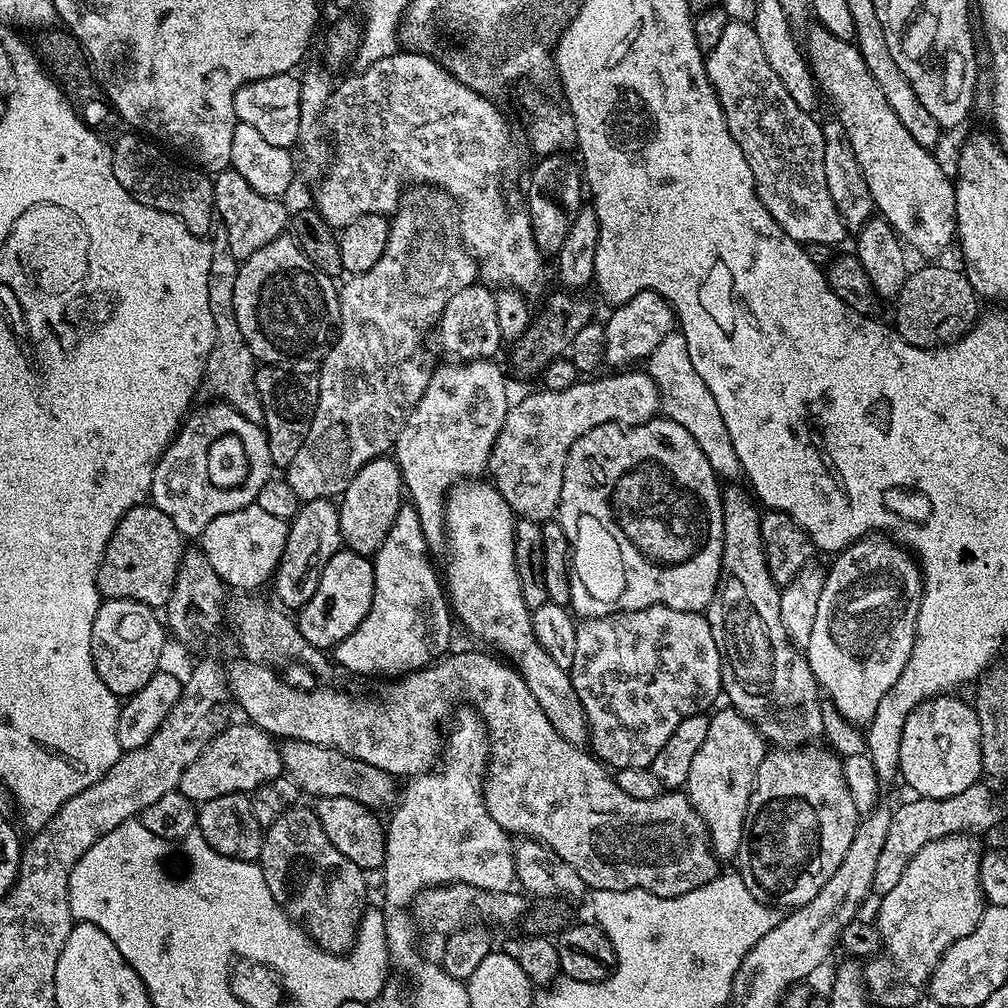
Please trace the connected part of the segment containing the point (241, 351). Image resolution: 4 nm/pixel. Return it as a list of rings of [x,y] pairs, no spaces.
[[[217,227],[211,233],[210,240],[212,257],[210,258],[210,282],[208,285],[210,286],[210,318],[214,318],[214,346],[210,350],[210,358],[206,362],[202,392],[203,395],[208,395],[208,398],[213,401],[228,404],[234,410],[238,410],[238,414],[242,414],[242,418],[246,418],[255,424],[263,425],[262,398],[258,394],[258,382],[256,381],[258,361],[252,355],[246,338],[242,338],[242,330],[238,330],[238,318],[234,314],[234,281],[238,279],[240,264],[234,258],[234,254],[230,254],[224,228]]]

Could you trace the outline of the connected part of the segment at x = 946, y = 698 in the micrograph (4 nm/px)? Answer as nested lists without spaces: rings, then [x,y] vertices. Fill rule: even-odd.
[[[945,694],[942,696],[933,696],[932,699],[922,702],[918,707],[909,711],[906,718],[906,726],[902,731],[901,742],[901,762],[899,775],[904,776],[904,780],[913,788],[917,797],[925,796],[926,798],[950,798],[950,794],[962,794],[962,790],[970,790],[970,786],[974,786],[982,776],[984,767],[982,766],[982,730],[978,724],[978,718],[976,717],[976,709],[971,703],[968,704],[964,700],[959,700],[959,695]]]

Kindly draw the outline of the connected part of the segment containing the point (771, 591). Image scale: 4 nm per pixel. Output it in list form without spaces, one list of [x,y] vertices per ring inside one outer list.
[[[725,487],[722,492],[724,541],[720,581],[716,584],[716,593],[706,609],[710,634],[714,634],[714,646],[718,646],[720,655],[720,686],[723,695],[728,695],[727,703],[743,714],[762,733],[769,745],[782,748],[808,746],[824,735],[820,709],[822,689],[810,670],[807,655],[793,644],[786,634],[786,626],[782,626],[780,588],[770,578],[760,537],[762,512],[754,503],[753,497],[741,488]]]

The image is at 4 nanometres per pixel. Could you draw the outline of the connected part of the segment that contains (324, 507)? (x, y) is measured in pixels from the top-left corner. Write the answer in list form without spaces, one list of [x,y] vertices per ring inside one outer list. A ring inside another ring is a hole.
[[[332,498],[303,501],[289,523],[286,546],[274,573],[275,599],[288,610],[298,610],[310,602],[314,590],[318,590],[318,582],[322,582],[322,570],[326,570],[326,562],[330,562],[330,558],[341,551],[343,543],[337,501]]]

